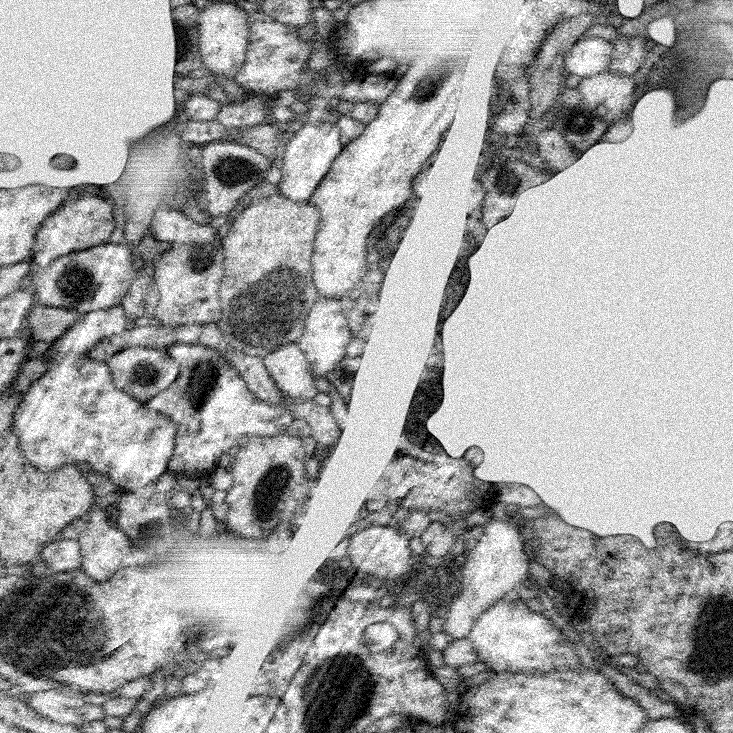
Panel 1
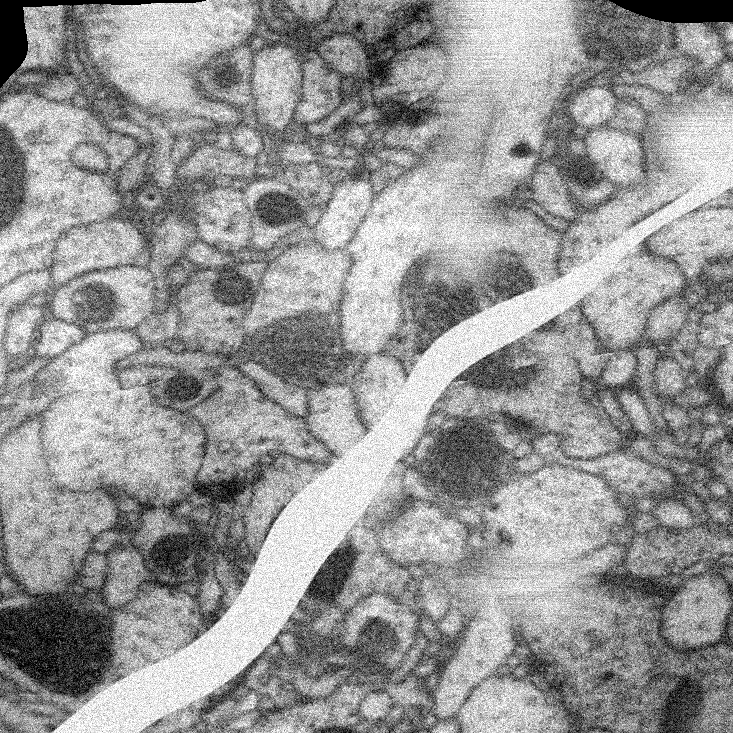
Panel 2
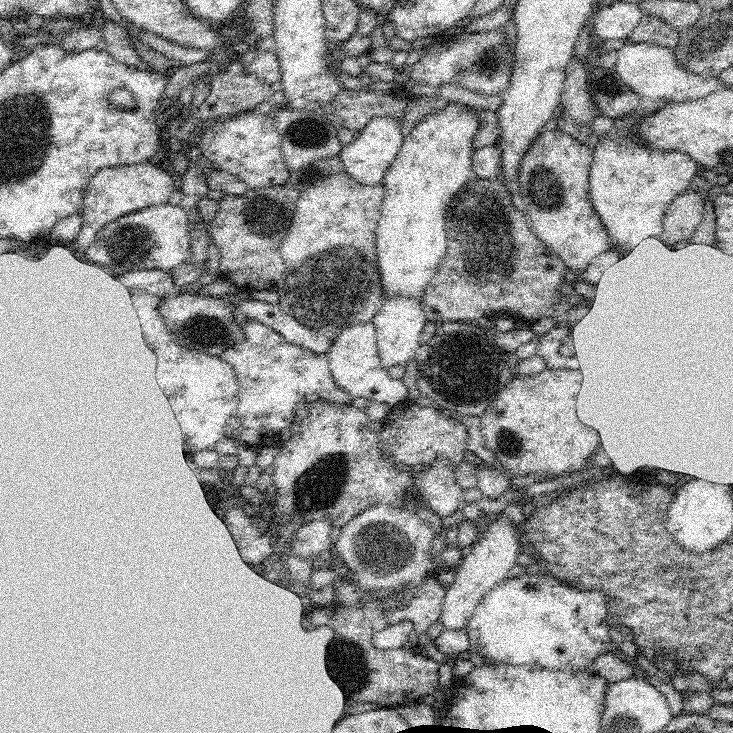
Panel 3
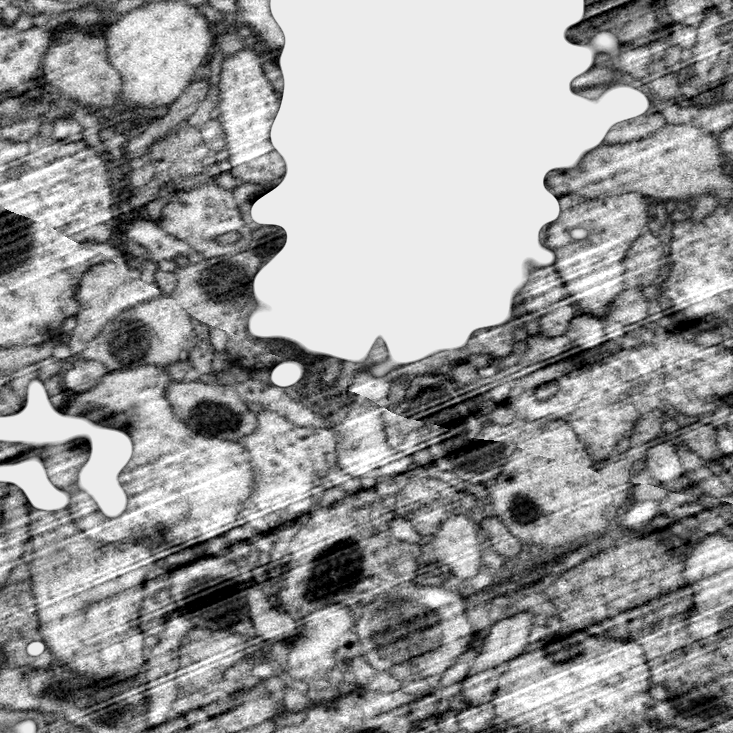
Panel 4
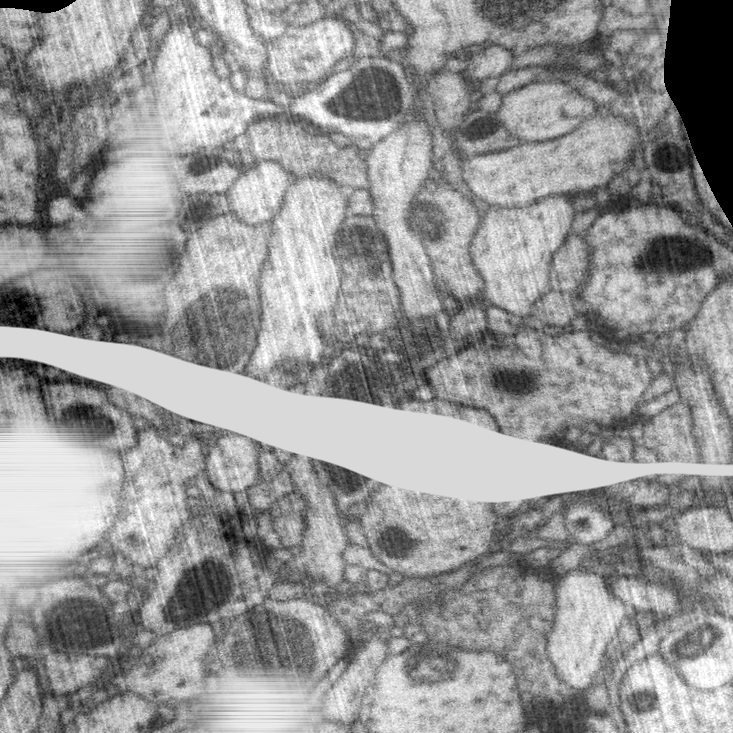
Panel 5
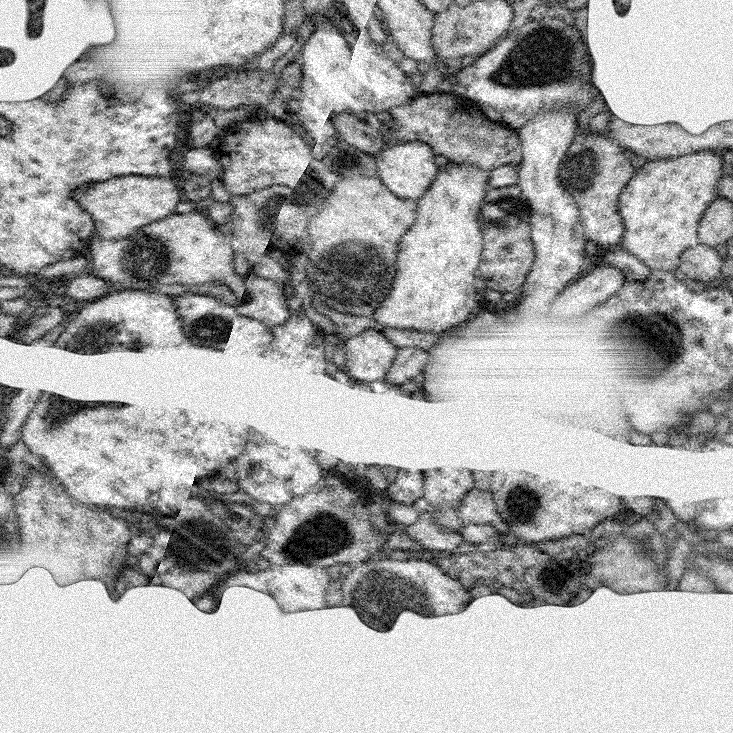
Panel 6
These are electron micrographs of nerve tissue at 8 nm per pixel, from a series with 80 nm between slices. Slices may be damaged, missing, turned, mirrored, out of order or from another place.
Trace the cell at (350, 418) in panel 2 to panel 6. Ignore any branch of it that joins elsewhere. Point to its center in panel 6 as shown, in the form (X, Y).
(369, 353)

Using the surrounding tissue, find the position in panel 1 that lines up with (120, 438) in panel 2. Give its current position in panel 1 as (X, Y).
(91, 427)

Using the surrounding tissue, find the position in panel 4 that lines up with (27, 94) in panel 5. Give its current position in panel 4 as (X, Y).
(95, 134)

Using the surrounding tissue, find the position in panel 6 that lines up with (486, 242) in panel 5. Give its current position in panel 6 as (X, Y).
(637, 188)

